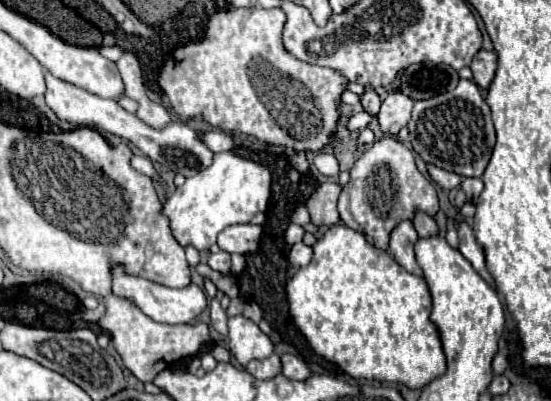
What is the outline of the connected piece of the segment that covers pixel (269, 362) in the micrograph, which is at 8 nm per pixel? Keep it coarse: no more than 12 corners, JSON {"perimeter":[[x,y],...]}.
{"perimeter":[[280,358],[248,362],[246,370],[266,380],[280,372]]}

